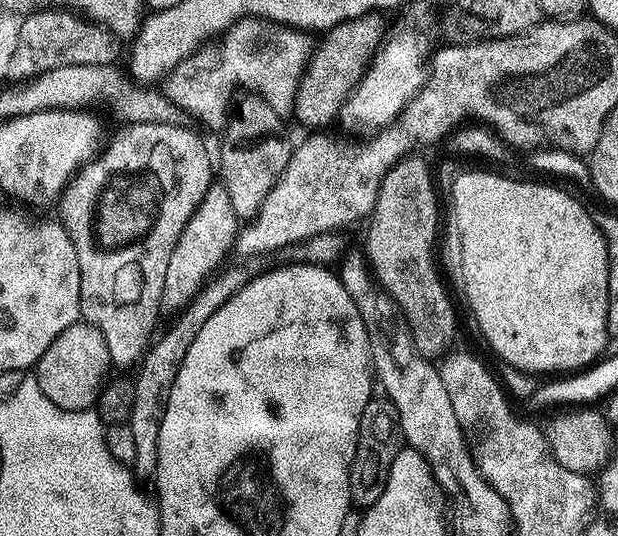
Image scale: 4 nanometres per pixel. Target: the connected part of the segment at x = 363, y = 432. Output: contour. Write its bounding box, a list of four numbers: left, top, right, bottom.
[348,395,401,510]

